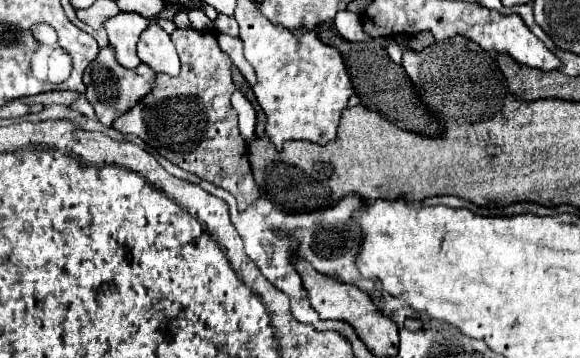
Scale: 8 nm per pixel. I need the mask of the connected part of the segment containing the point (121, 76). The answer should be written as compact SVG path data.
M105 47L99 51L93 65L89 65L89 69L85 71L85 77L83 77L83 81L87 85L85 97L93 105L97 119L105 127L111 127L117 117L121 117L123 113L133 109L137 105L137 101L141 101L153 89L155 75L157 73L153 69L149 69L149 65L139 65L135 71L123 69L121 65L117 65L117 59L113 57L113 49Z

